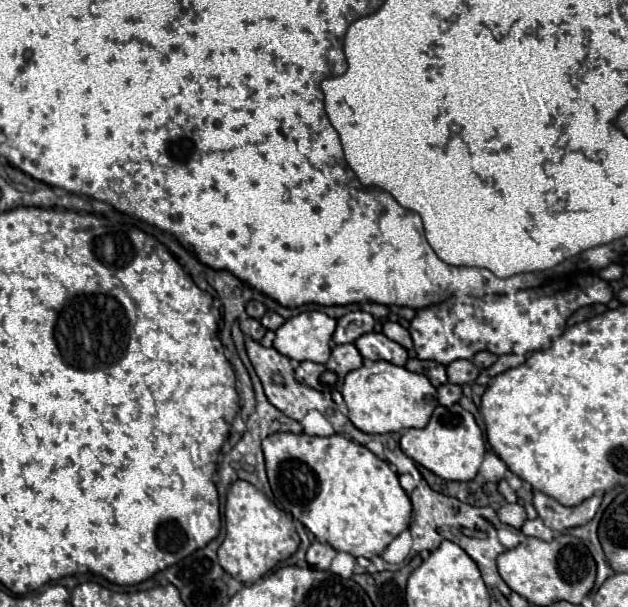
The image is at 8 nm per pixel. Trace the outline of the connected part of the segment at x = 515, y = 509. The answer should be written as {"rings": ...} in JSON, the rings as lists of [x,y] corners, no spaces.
{"rings":[[[504,504],[498,510],[498,518],[500,518],[500,522],[504,522],[508,526],[520,528],[524,524],[524,520],[526,520],[526,510],[520,504]]]}

